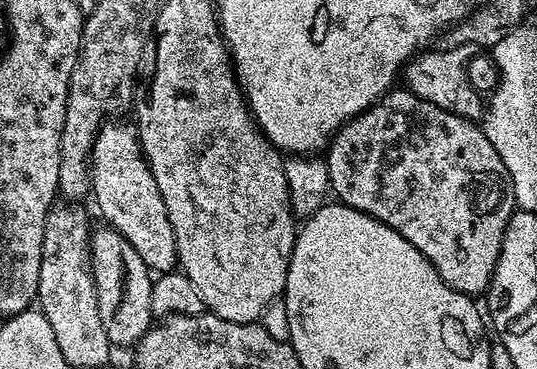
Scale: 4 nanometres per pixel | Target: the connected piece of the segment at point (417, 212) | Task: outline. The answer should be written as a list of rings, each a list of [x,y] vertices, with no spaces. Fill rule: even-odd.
[[[392,89],[386,95],[382,95],[369,110],[362,111],[339,129],[326,148],[325,162],[329,169],[331,189],[338,202],[349,205],[385,225],[389,225],[389,229],[397,229],[397,233],[401,233],[401,237],[405,237],[405,241],[409,241],[409,245],[416,247],[433,265],[433,269],[437,269],[439,276],[453,289],[472,297],[482,296],[486,292],[495,272],[497,257],[503,248],[503,234],[509,225],[511,216],[517,210],[517,204],[511,178],[505,169],[505,161],[501,161],[501,157],[497,157],[497,149],[493,149],[493,141],[489,141],[489,137],[485,137],[483,128],[478,122],[465,117],[457,117],[445,109],[437,109],[437,105],[417,97],[412,91]]]

